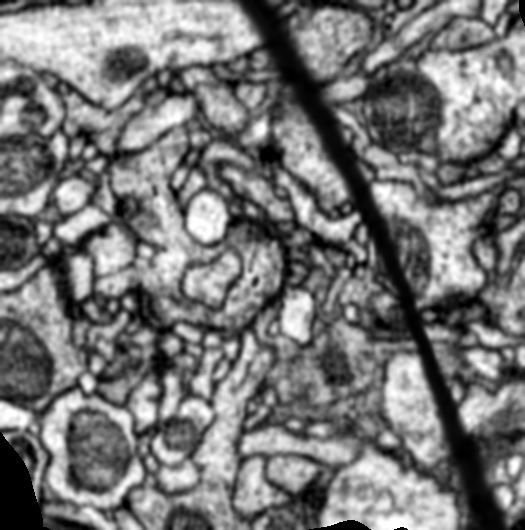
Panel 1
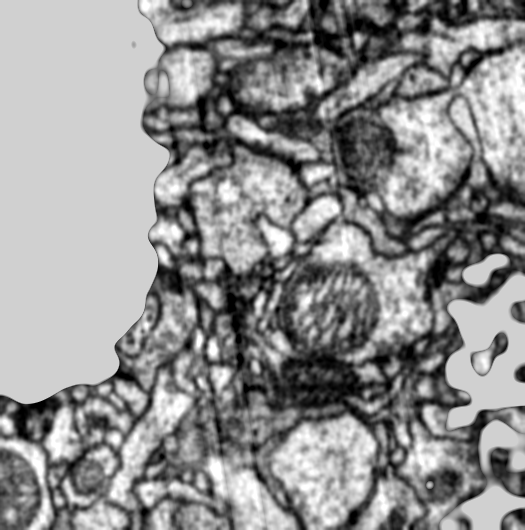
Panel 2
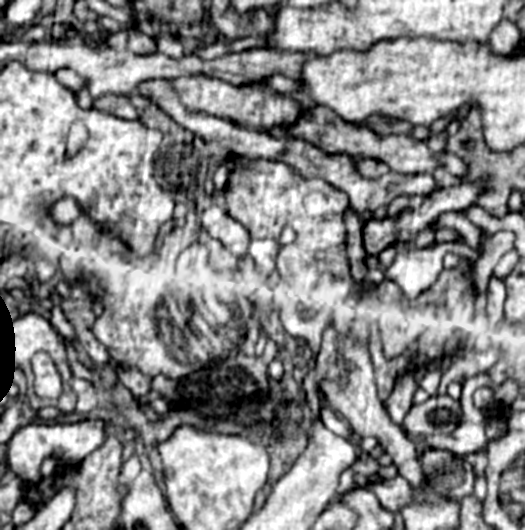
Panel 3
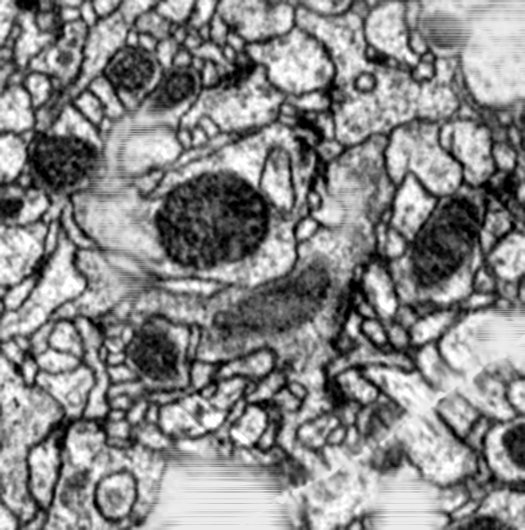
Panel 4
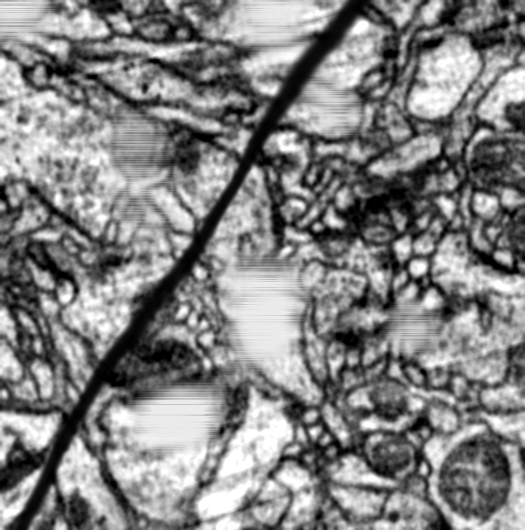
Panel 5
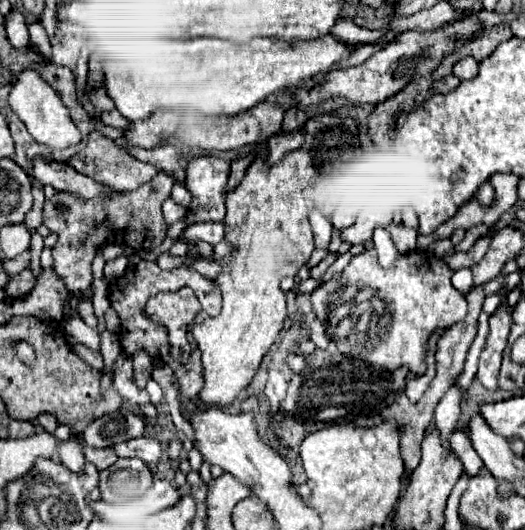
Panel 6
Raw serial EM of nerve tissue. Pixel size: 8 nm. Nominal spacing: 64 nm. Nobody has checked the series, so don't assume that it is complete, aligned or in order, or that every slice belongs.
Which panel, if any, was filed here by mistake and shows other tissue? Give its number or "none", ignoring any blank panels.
4

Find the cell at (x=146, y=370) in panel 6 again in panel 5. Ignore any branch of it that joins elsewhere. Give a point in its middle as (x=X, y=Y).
(x=373, y=347)

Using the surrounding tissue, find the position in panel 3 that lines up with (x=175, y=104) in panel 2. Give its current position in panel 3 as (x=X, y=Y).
(x=362, y=113)

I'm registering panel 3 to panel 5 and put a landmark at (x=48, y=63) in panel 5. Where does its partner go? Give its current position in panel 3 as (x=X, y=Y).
(x=99, y=85)

